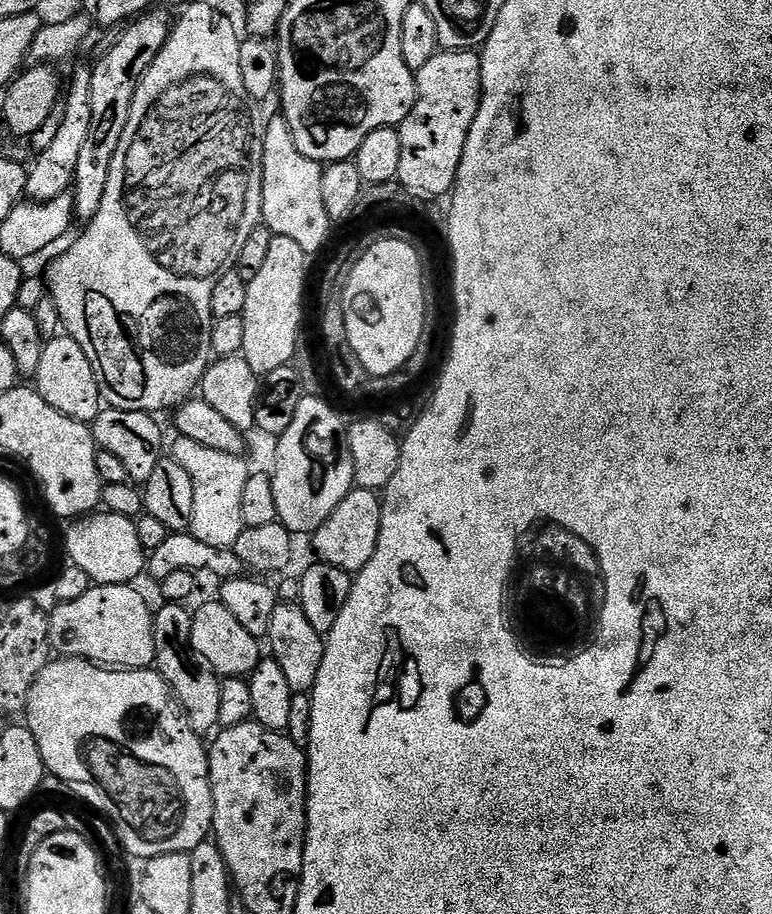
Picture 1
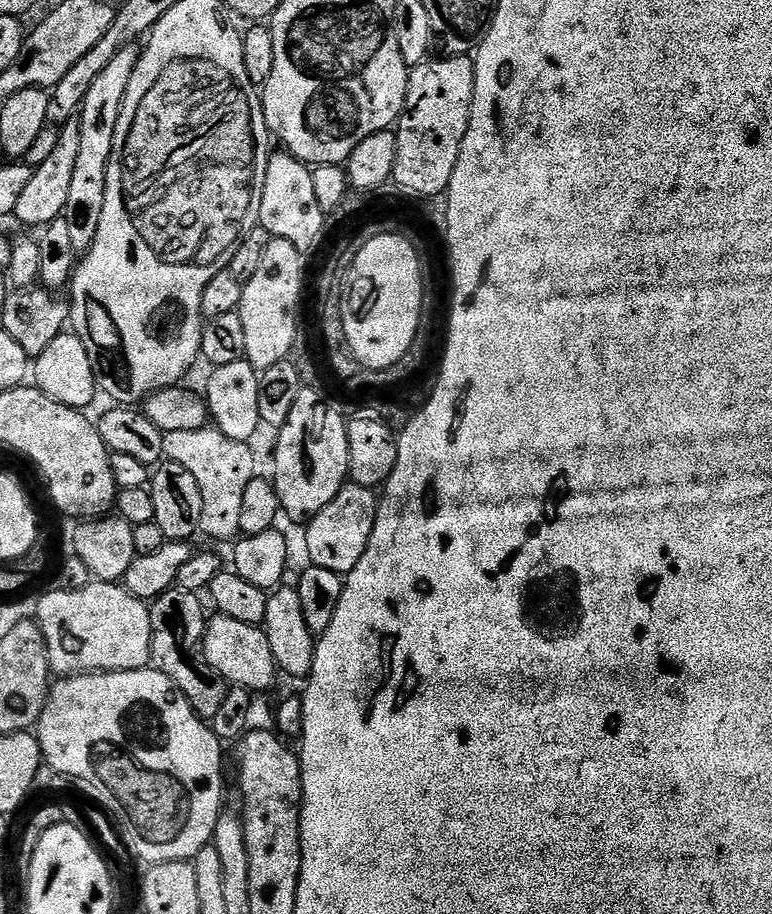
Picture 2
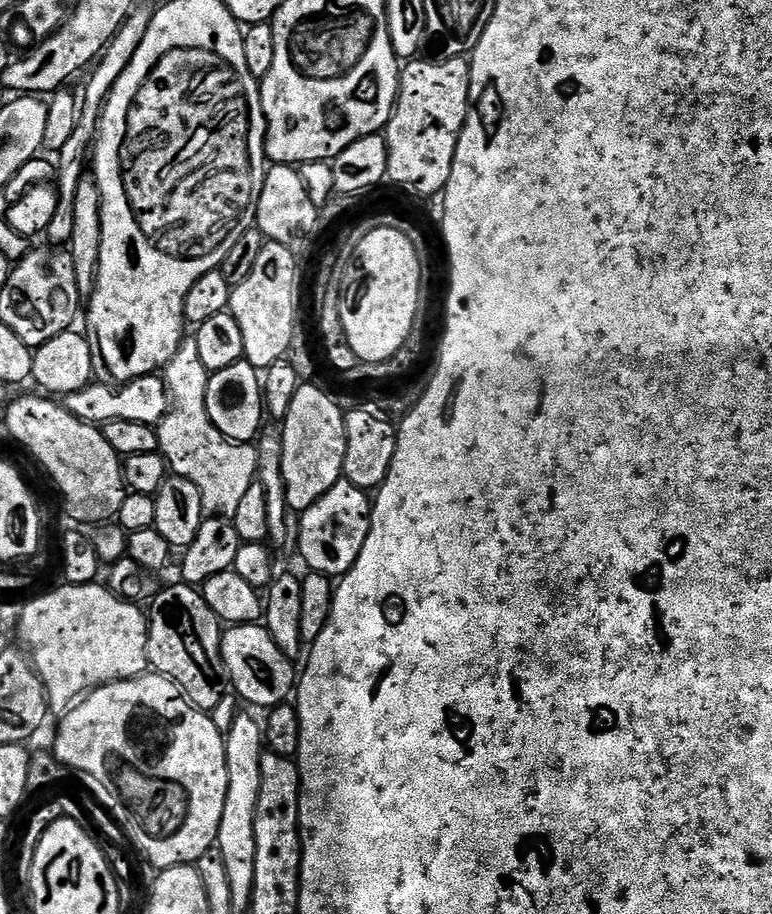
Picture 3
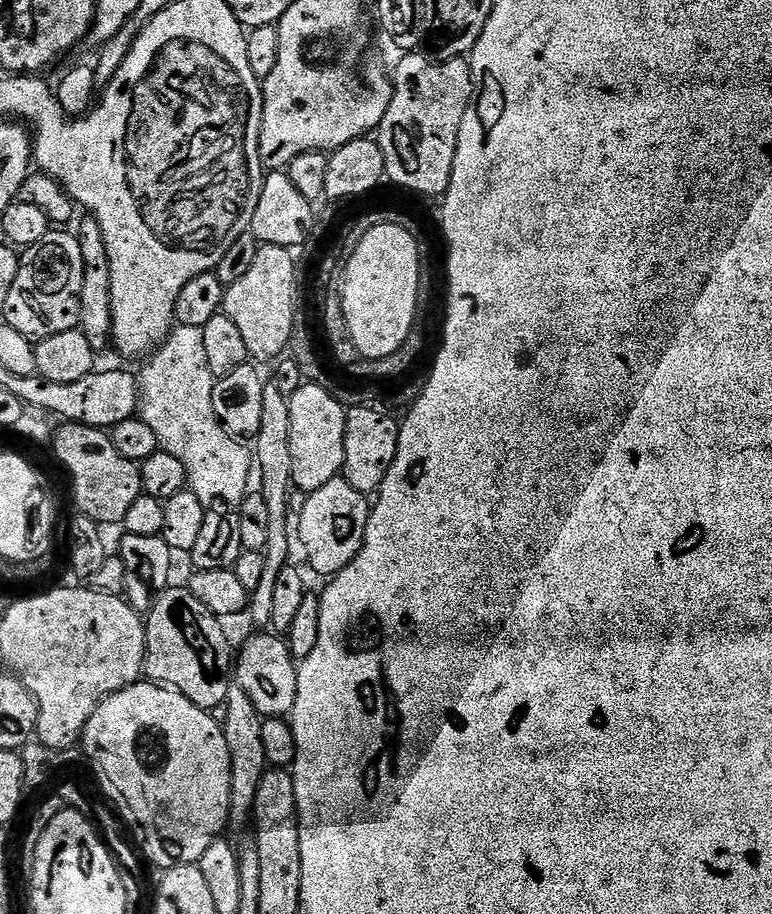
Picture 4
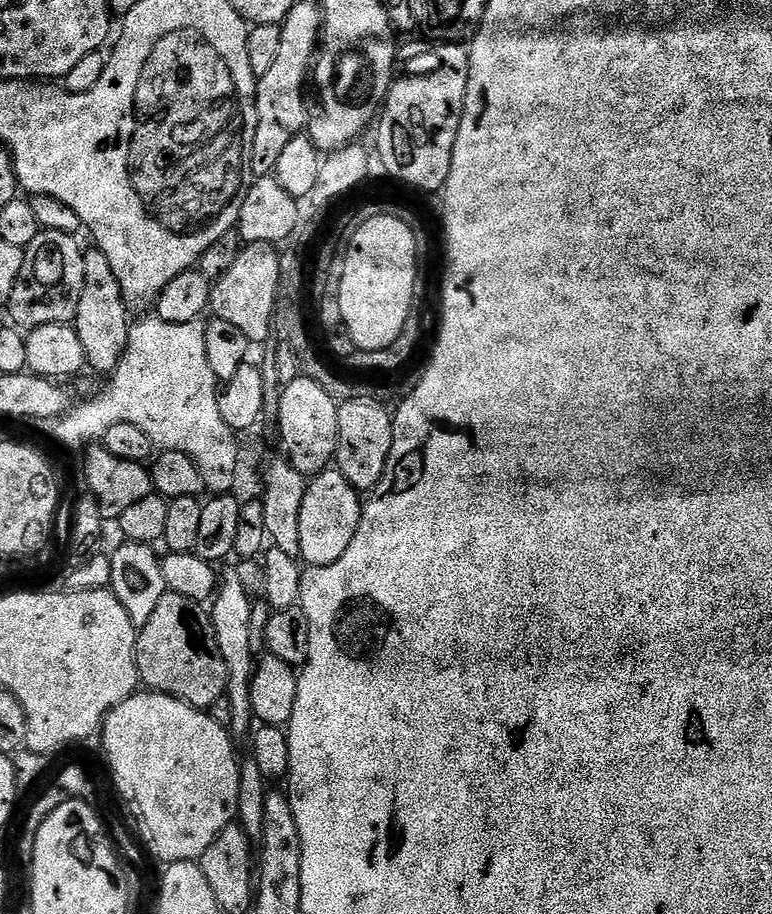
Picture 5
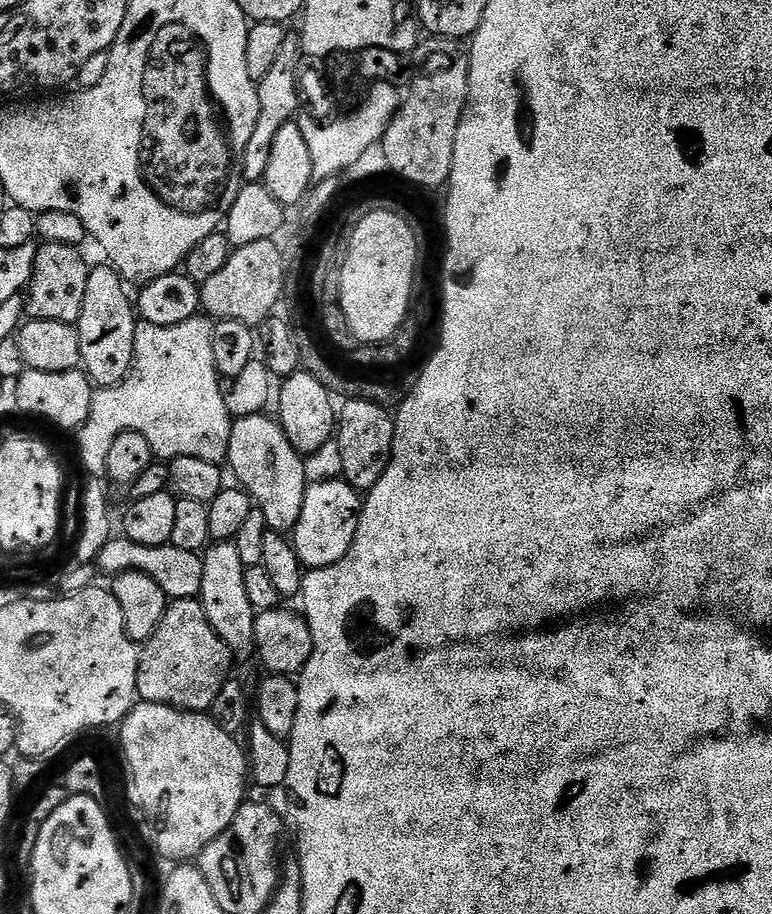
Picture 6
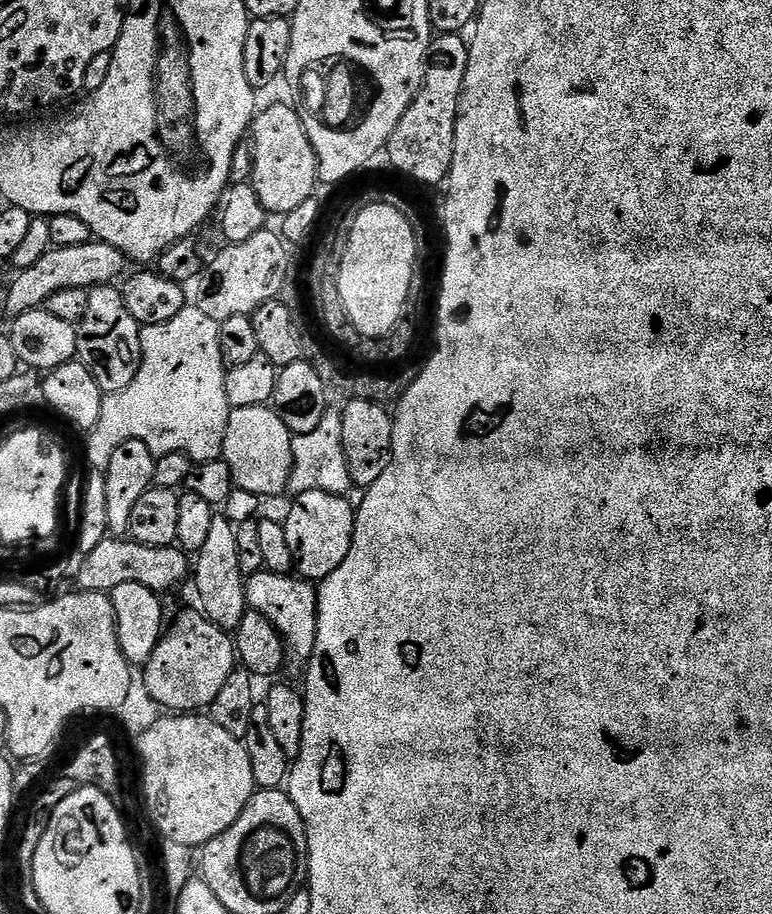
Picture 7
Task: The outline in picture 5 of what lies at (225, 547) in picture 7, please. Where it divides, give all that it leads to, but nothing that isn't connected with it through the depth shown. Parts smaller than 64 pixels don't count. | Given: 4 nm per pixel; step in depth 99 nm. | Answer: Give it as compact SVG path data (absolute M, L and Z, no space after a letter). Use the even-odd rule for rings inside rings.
M235 574L219 581L216 595L210 604L212 629L218 642L218 650L228 667L228 690L226 699L232 707L231 731L237 737L248 732L248 723L253 723L252 714L252 673L254 671L254 655L252 656L252 604L253 597L246 594L242 582L238 582ZM212 607L212 608L211 608ZM236 732L237 733L236 733Z

